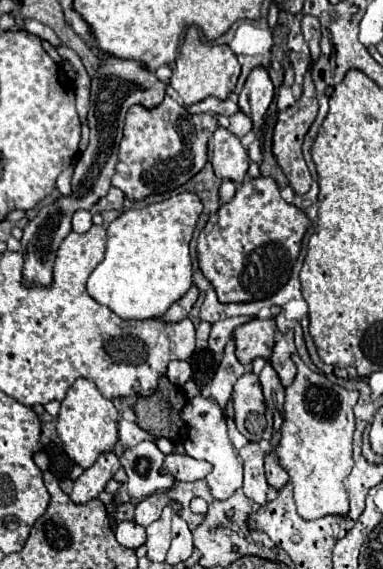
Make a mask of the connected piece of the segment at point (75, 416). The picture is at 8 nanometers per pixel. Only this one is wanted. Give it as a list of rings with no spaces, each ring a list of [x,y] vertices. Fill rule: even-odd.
[[[77,378],[69,388],[65,400],[61,402],[61,410],[57,416],[57,434],[63,442],[67,456],[73,458],[81,468],[89,468],[101,452],[113,450],[117,442],[117,422],[119,414],[113,402],[105,398],[93,382]]]

